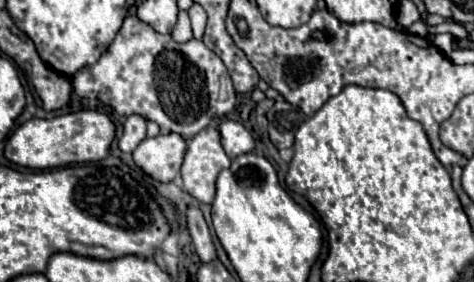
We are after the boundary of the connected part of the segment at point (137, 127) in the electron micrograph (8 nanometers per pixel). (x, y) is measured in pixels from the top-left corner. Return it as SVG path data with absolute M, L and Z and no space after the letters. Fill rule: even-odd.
M139 115L127 117L123 123L123 135L119 139L119 149L123 153L131 153L145 139L145 127L147 123Z

